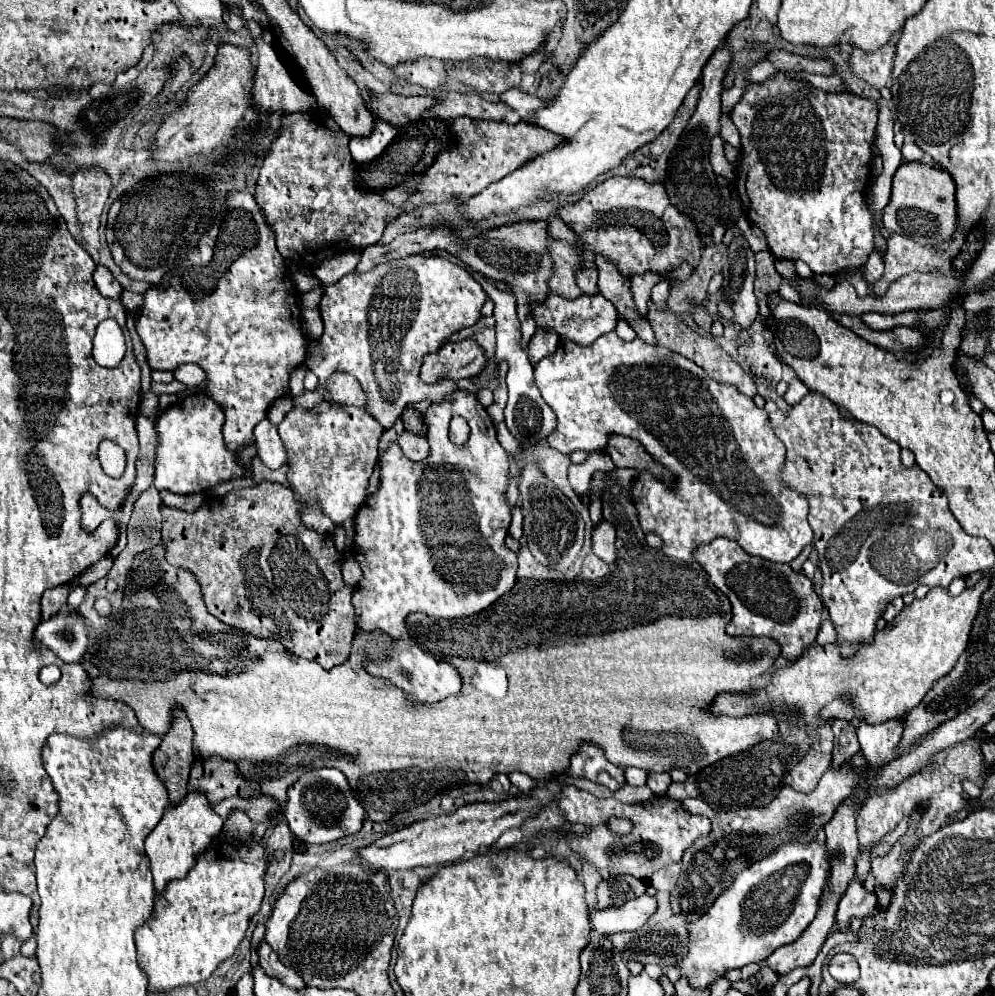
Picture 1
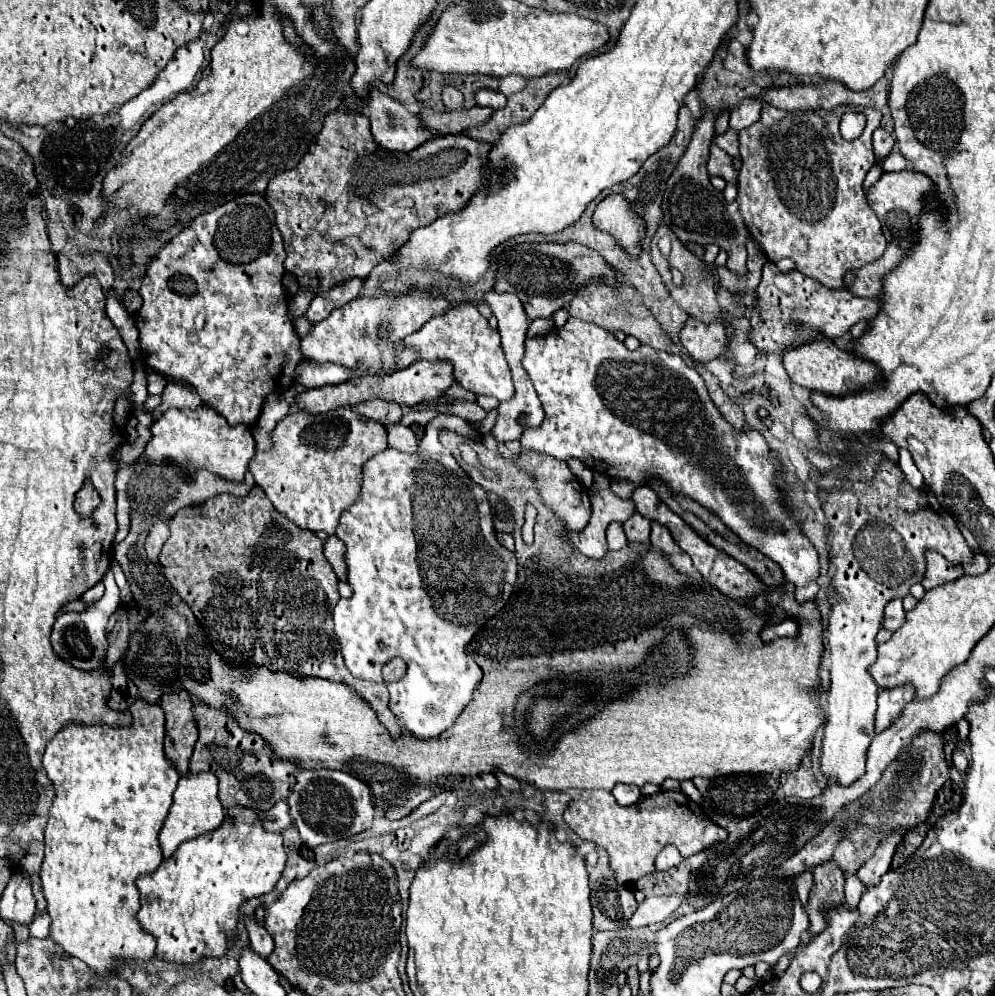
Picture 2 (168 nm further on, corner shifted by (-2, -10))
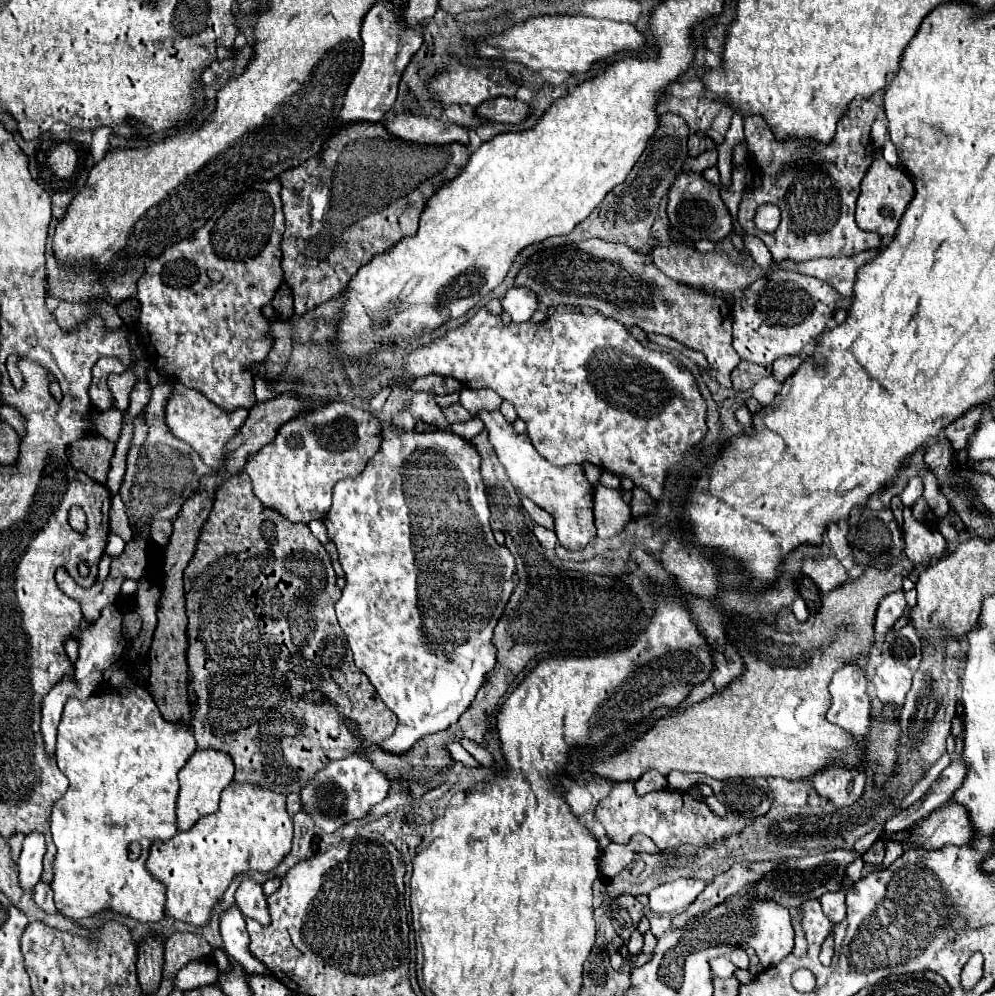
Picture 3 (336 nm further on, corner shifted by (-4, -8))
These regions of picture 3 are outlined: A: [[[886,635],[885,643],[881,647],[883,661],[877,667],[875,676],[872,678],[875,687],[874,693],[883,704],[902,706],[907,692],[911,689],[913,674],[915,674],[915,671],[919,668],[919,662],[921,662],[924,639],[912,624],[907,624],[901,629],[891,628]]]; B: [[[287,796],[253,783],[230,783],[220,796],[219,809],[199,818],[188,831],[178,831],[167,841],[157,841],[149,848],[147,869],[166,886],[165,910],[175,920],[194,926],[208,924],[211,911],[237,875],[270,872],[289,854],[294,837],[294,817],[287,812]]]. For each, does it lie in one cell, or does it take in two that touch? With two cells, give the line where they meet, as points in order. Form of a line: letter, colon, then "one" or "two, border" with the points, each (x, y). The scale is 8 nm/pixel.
A: one
B: one

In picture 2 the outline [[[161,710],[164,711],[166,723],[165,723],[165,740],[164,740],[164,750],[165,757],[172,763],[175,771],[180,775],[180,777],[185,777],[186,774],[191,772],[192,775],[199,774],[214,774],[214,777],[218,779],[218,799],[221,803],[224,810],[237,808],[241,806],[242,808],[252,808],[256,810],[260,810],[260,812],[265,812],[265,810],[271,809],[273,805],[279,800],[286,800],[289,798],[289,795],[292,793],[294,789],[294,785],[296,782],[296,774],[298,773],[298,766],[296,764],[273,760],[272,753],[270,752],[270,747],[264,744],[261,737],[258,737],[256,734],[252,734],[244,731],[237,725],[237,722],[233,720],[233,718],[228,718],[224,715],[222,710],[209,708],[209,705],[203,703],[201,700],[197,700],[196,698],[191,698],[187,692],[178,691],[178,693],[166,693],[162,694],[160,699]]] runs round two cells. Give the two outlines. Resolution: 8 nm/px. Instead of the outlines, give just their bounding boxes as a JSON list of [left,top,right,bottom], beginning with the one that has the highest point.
[[159,691,198,777],[190,699,298,812]]

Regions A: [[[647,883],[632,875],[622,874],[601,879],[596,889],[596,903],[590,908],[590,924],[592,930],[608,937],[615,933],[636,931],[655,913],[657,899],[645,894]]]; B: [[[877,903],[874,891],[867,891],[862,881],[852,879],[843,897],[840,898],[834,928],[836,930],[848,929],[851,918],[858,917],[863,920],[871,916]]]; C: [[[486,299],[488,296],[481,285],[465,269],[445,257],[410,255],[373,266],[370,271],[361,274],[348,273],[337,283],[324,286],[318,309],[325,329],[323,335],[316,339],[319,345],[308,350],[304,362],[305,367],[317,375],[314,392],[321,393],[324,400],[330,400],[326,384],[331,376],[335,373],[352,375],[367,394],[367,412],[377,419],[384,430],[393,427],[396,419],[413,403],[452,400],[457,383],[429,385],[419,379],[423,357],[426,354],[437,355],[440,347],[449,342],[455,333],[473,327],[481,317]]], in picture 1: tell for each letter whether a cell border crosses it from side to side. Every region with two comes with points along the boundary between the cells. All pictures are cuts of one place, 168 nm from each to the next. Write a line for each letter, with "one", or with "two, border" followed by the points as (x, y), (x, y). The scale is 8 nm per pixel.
A: two, border (644, 894), (619, 905), (612, 905), (602, 909), (594, 906)
B: one
C: one

